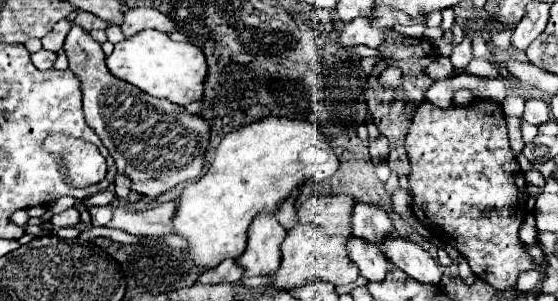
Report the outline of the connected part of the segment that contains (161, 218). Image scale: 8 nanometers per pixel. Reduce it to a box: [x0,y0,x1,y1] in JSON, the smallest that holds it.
[91,201,175,235]

